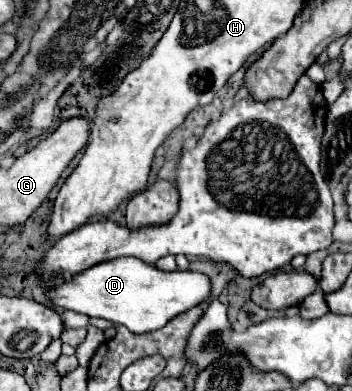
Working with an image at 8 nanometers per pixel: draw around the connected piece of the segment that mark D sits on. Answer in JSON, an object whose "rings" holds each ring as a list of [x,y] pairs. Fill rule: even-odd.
{"rings":[[[116,258],[96,264],[70,280],[46,290],[54,306],[86,314],[90,318],[104,318],[112,324],[122,324],[128,330],[142,334],[162,328],[168,320],[192,306],[204,302],[210,294],[210,280],[200,272],[162,272],[138,258]]]}

